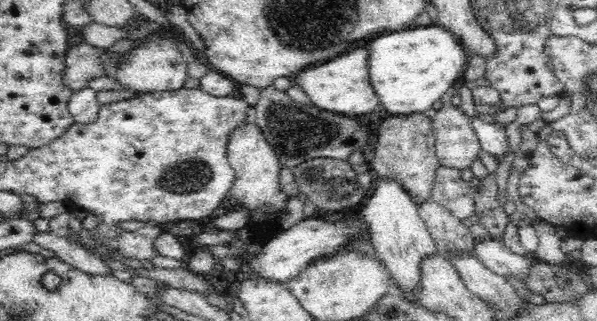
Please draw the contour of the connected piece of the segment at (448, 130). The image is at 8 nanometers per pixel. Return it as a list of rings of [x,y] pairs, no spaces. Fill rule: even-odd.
[[[456,84],[444,92],[442,96],[442,108],[436,111],[432,117],[433,133],[435,136],[435,153],[438,155],[442,166],[454,167],[461,172],[470,167],[478,158],[481,144],[471,125],[471,117],[466,116],[460,107],[452,105],[452,97],[457,94]]]

